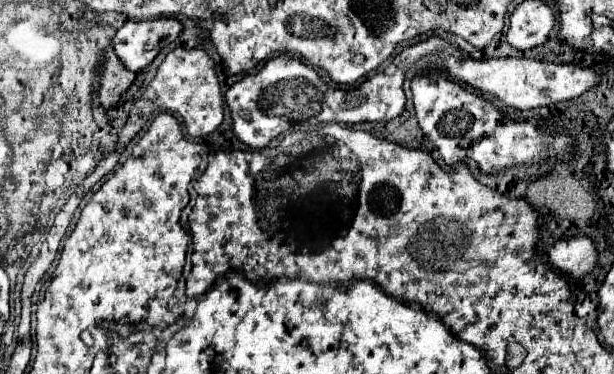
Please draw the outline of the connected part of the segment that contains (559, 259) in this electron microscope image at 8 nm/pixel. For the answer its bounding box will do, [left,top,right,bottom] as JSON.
[546,233,598,279]

